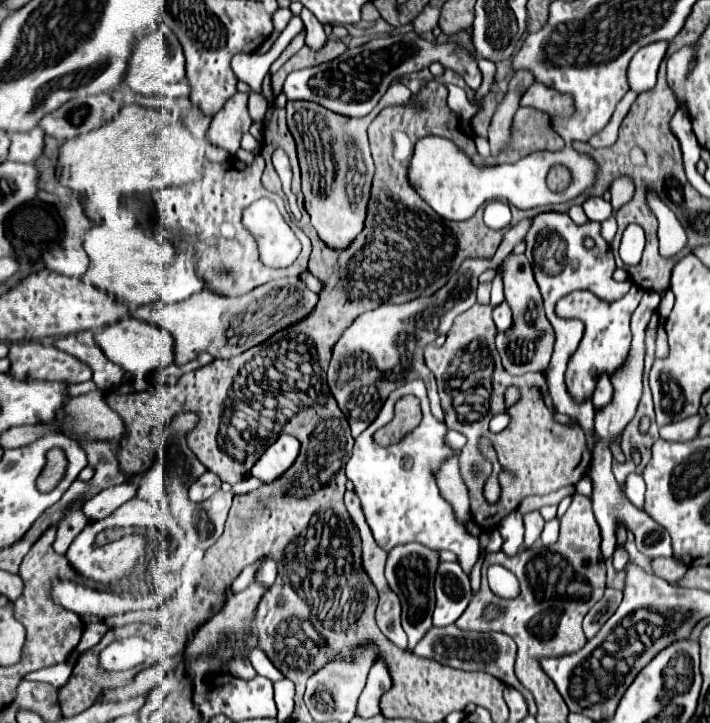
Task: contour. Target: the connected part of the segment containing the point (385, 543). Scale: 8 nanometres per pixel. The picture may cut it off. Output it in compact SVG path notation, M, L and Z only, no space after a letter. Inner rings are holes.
M420 379L410 381L398 387L386 399L382 411L378 413L378 419L356 439L354 455L350 457L350 465L348 465L350 469L346 475L354 483L354 489L362 501L364 515L372 533L376 535L376 543L384 551L390 551L396 545L412 543L412 541L422 543L430 549L448 549L458 555L458 563L466 573L470 573L472 565L480 555L478 537L470 535L466 523L458 521L450 503L442 499L442 493L438 491L438 483L434 483L434 467L438 467L438 463L442 463L446 455L456 455L456 451L446 445L444 439L446 433L448 433L446 423L438 421L430 411L424 381ZM404 395L416 395L420 399L424 419L400 443L382 447L374 441L374 433L394 419L394 405Z

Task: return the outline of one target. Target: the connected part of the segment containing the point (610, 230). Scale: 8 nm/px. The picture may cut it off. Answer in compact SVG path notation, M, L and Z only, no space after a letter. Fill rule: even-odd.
M610 217L610 219L602 221L602 223L600 223L600 233L602 233L604 241L606 241L606 243L610 243L610 241L614 239L614 233L616 233L616 219L614 219L614 217Z

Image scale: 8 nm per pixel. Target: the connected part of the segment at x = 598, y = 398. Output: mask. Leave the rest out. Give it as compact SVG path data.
M602 375L602 379L598 381L598 387L592 395L592 403L594 403L594 409L600 411L602 407L606 407L608 403L612 403L612 397L614 397L614 387L610 383L610 379L606 375Z

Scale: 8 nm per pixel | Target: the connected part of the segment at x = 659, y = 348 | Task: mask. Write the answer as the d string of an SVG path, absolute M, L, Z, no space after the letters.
M658 327L656 339L656 356L660 359L666 358L669 354L667 334L662 327Z

